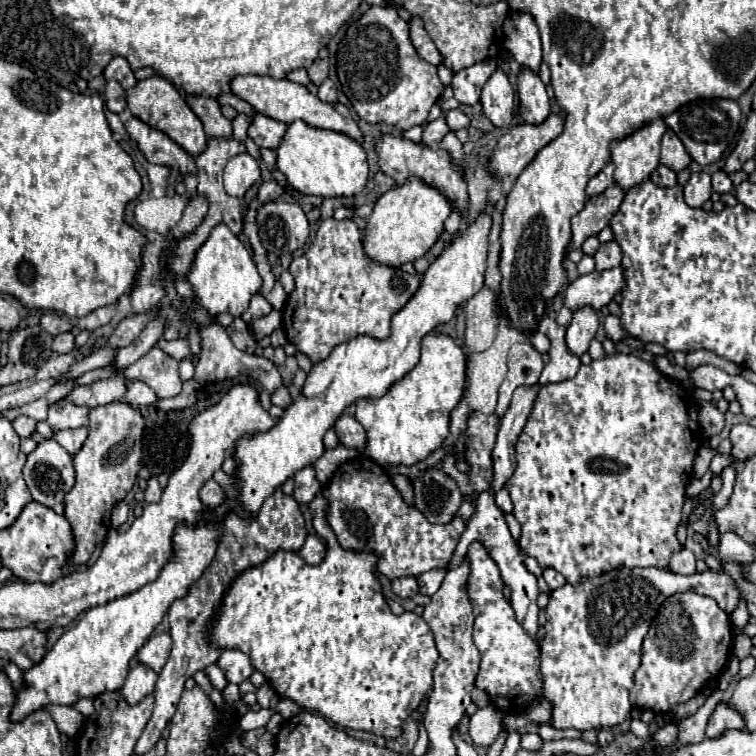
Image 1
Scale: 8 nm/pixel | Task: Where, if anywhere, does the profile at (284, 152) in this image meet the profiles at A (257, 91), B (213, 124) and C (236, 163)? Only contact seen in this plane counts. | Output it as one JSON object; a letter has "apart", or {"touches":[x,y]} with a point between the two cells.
{"A":{"touches":[326,129]},"B":"apart","C":"apart"}

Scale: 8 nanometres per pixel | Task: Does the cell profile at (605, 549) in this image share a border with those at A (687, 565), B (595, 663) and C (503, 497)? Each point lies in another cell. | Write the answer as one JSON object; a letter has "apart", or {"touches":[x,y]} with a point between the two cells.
{"A":{"touches":[672,555]},"B":{"touches":[616,569]},"C":{"touches":[509,497]}}

